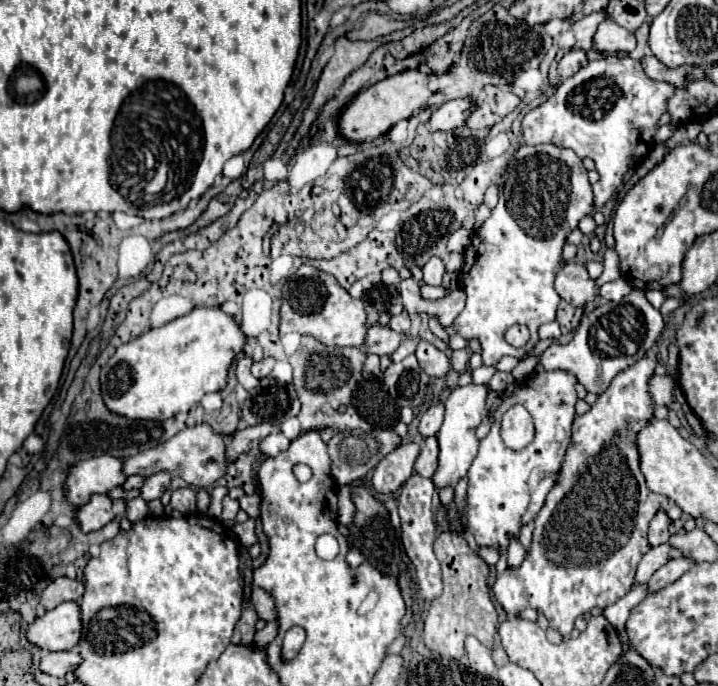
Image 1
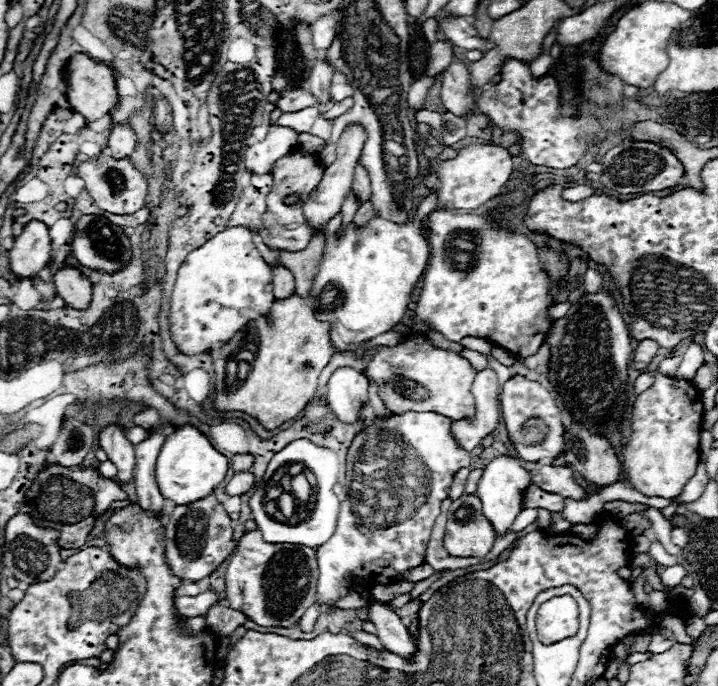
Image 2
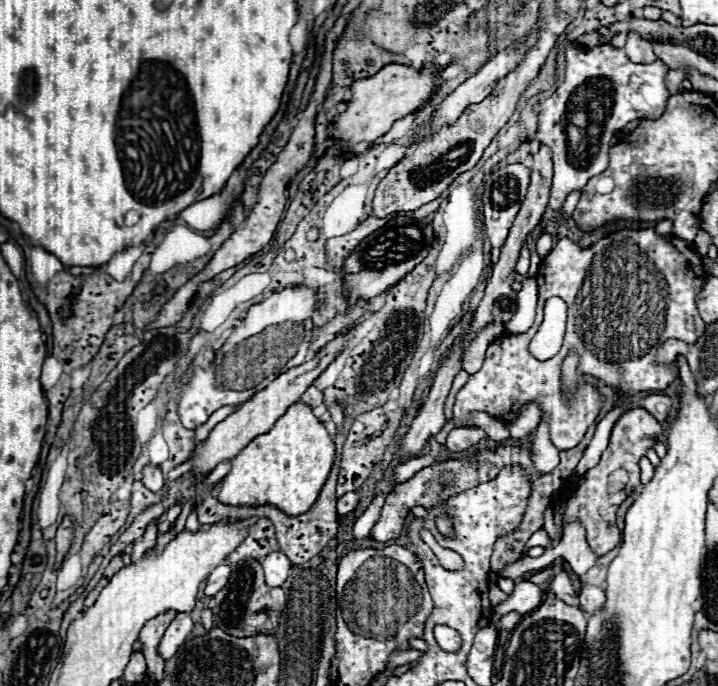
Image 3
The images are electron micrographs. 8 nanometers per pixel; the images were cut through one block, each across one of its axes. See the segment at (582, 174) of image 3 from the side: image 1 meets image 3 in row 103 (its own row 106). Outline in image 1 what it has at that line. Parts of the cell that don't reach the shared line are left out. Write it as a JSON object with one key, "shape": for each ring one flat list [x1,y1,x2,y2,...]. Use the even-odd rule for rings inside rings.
{"shape":[[606,56,588,62,586,68,562,80,552,98,524,116,524,144,556,144,572,148,580,158,592,158,600,174,598,186,592,186,594,200,596,206,602,206,614,196,624,176,654,148,658,120,674,92,676,86,652,80,644,72,642,62,630,56]]}

